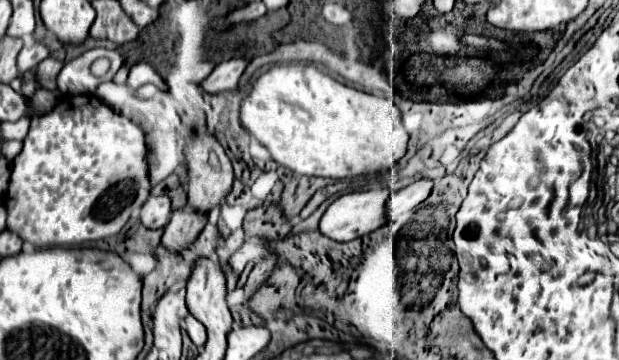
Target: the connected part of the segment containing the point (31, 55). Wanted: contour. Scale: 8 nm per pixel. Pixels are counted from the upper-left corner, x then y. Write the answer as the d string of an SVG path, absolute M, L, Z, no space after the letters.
M34 42L28 48L24 46L20 56L18 56L18 70L20 70L20 74L24 74L30 68L36 68L48 56L50 56L50 50L42 42Z

